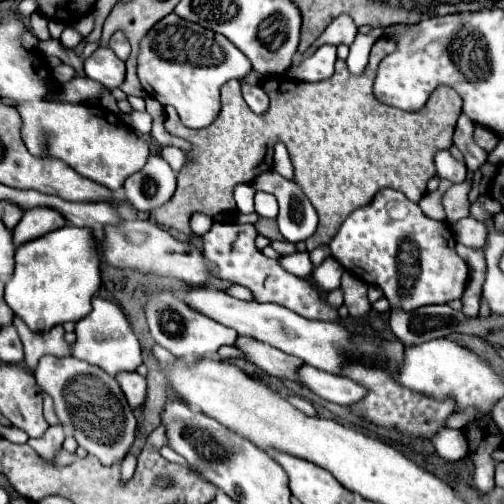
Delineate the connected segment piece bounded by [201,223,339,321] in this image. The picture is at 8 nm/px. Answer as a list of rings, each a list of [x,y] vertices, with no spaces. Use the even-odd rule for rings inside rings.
[[[213,223],[211,229],[201,237],[203,241],[203,257],[213,263],[211,273],[217,277],[223,277],[229,283],[239,283],[247,289],[251,289],[253,299],[260,303],[277,303],[299,313],[307,319],[319,319],[319,321],[339,321],[339,313],[335,307],[331,307],[323,297],[321,291],[309,281],[301,279],[297,275],[287,273],[277,259],[265,257],[257,245],[255,245],[257,229],[251,223]],[[313,313],[313,315],[305,315]]]

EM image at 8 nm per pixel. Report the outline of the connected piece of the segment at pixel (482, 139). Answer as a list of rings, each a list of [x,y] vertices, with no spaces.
[[[475,125],[475,143],[479,147],[483,147],[487,153],[491,153],[495,149],[495,133],[489,129],[489,127],[483,127],[483,125]]]

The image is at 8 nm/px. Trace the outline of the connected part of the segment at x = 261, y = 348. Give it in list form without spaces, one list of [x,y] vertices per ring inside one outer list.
[[[239,337],[237,347],[247,355],[247,359],[251,363],[261,367],[265,373],[279,377],[279,379],[289,379],[289,381],[299,379],[297,369],[299,369],[299,365],[303,365],[303,361],[299,357],[277,351],[275,347],[263,343],[263,341],[251,339],[251,337]]]

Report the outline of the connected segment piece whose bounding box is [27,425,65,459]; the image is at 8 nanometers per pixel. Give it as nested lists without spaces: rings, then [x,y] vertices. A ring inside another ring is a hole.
[[[51,425],[39,439],[29,439],[27,443],[45,459],[53,459],[55,451],[59,451],[59,445],[63,445],[65,433],[61,425]]]

